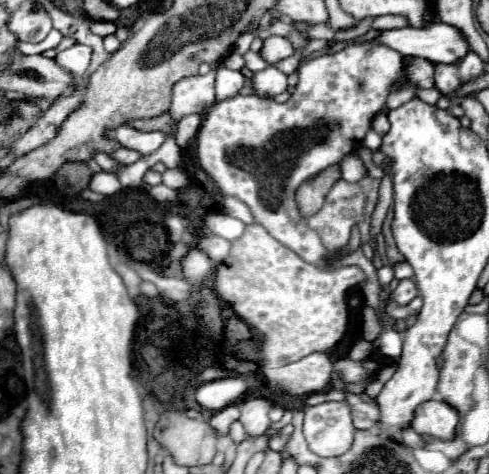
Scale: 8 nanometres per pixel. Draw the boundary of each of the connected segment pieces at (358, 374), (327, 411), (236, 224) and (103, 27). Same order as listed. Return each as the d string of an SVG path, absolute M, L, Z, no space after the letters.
M339 359L339 361L335 361L333 369L339 371L339 373L343 373L343 379L345 381L359 381L359 379L365 379L365 377L371 379L371 375L365 373L363 365L361 363L355 363L351 359Z
M329 401L305 409L303 433L313 453L321 457L343 455L351 447L355 435L349 405L345 401Z
M221 211L207 213L205 223L215 235L219 235L223 239L229 239L229 241L235 241L245 229L245 225L239 219L233 219L233 217L229 217L229 215L221 213Z
M85 17L85 21L89 23L91 31L93 31L95 35L99 35L99 37L107 37L107 35L113 35L113 33L115 33L115 25L109 23L109 21L91 21L91 19L87 19L87 17Z

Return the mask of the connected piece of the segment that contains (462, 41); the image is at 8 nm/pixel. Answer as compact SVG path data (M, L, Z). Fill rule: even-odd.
M433 21L427 29L403 27L381 31L375 41L399 51L403 57L423 57L431 63L455 63L469 53L465 35L441 21Z

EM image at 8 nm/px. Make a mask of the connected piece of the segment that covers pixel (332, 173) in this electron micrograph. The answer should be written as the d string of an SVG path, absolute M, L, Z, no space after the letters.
M331 165L323 173L317 173L317 177L301 183L301 187L295 193L295 201L297 201L297 209L299 209L301 217L307 219L321 209L323 199L327 197L331 185L337 179L341 179L339 165Z

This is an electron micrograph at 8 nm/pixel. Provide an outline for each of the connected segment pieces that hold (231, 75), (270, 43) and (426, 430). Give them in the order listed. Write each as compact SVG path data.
M227 67L217 69L217 79L215 79L215 95L219 101L229 99L241 91L245 85L245 77L241 71L233 71Z
M269 37L263 41L263 49L261 49L261 57L271 63L277 65L281 59L289 57L293 53L293 45L289 43L289 39L285 37Z
M427 401L419 405L419 413L415 415L411 429L415 429L419 435L451 441L455 439L457 423L459 423L459 413L453 407L439 401Z

